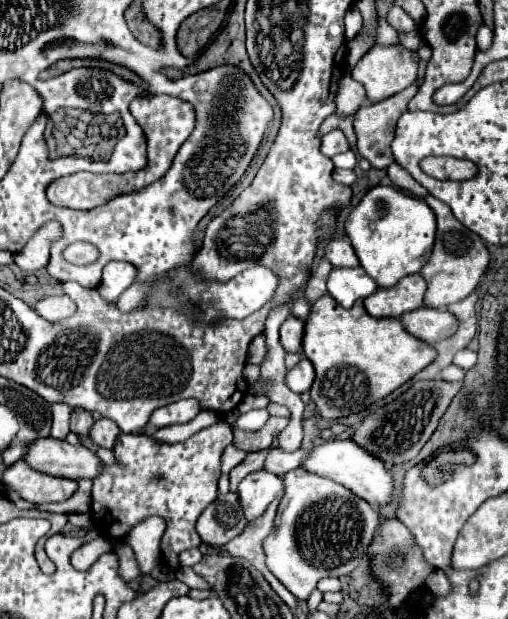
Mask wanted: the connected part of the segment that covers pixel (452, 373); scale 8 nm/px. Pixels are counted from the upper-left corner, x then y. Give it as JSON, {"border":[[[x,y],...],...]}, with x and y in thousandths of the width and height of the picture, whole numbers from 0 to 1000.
{"border":[[[886,590],[886,593],[878,593],[878,596],[866,603],[866,612],[870,612],[870,616],[909,616],[913,606],[917,606],[917,603],[913,603],[906,593]]]}

